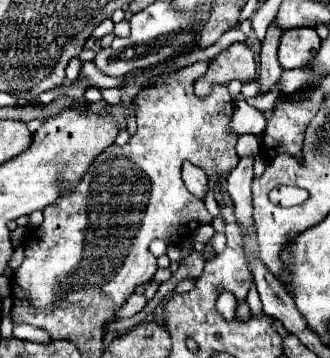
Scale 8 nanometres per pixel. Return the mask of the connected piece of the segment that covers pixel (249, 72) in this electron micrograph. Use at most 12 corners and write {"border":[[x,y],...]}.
{"border":[[235,43],[209,61],[198,97],[233,79],[255,79],[255,59]]}

